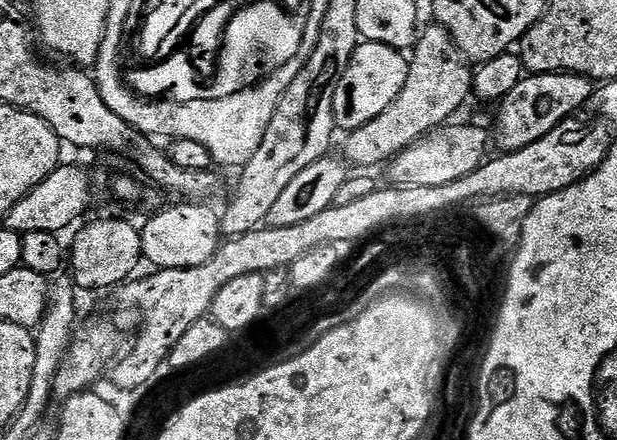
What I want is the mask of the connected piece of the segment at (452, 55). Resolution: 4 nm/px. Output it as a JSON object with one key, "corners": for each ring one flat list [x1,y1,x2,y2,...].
{"corners":[[436,21,430,24,426,31,424,28,418,34,417,42,411,48,407,81,403,89,399,89,399,97,395,97,395,101,391,101,379,117,344,136,344,158,350,164,358,163,361,169,388,164,415,141,446,126,454,118,452,115,471,99,474,68,455,45,451,33,447,33,447,29]]}

